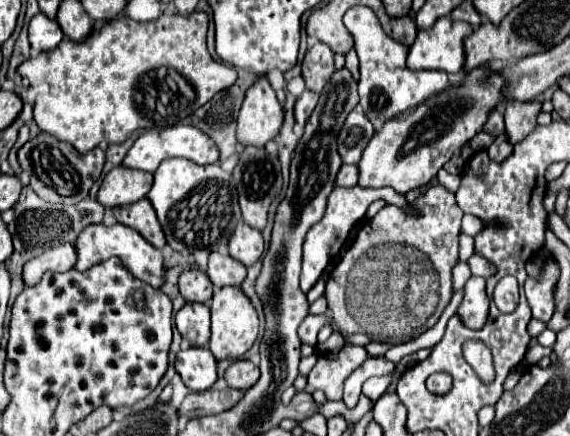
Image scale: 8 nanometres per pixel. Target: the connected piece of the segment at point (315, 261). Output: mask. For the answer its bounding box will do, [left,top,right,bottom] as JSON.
[301,187,407,293]

